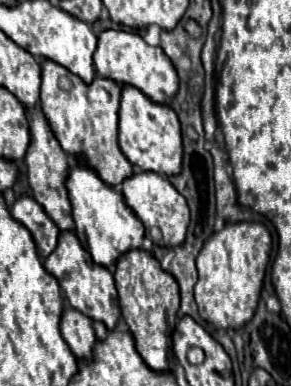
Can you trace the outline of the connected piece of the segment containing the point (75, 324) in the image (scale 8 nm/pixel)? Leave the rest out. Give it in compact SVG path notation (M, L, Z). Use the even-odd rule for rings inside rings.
M68 302L62 312L60 332L62 332L64 340L68 342L68 346L72 348L72 352L76 354L76 358L80 358L80 360L90 358L92 346L96 342L92 320L88 316L84 316L82 312L78 312L76 308L72 308Z

